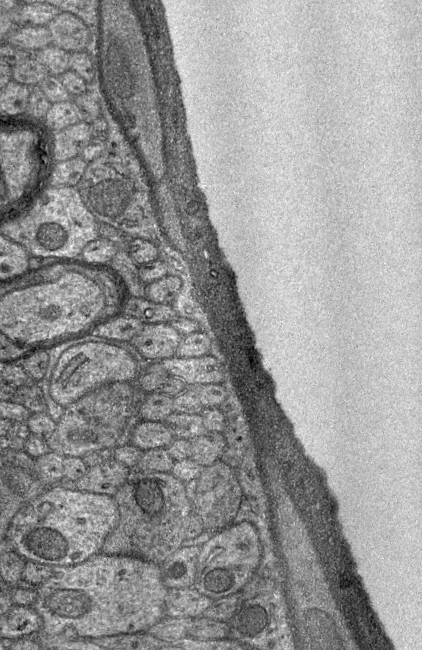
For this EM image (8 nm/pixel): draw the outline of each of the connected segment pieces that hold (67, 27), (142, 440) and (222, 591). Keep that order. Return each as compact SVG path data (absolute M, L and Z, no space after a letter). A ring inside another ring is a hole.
M59 13L46 27L51 35L51 45L67 53L85 52L89 42L89 31L76 16Z
M141 420L134 428L130 443L143 452L154 448L167 448L175 439L164 422Z
M248 522L230 525L215 533L201 547L194 588L213 601L242 593L257 569L260 558L261 547L256 528Z

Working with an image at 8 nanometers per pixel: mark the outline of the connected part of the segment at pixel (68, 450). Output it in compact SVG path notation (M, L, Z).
M114 382L103 385L65 407L55 432L46 441L48 449L63 457L79 458L93 451L114 449L118 446L118 439L127 421L135 414L137 414L137 386L135 384Z

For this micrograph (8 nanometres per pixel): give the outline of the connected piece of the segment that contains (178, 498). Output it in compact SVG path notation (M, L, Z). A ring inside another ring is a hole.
M132 469L126 482L113 496L120 520L105 539L101 553L114 556L135 556L162 565L183 547L192 504L187 498L185 483L170 472L143 472Z

